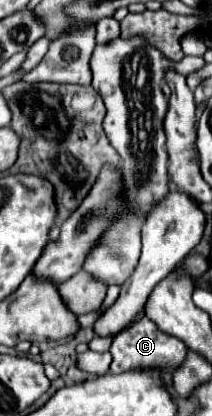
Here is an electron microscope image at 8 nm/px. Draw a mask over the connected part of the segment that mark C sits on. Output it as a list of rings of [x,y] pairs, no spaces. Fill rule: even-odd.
[[[143,317],[131,329],[117,333],[113,337],[109,353],[113,355],[111,373],[125,373],[125,371],[131,371],[137,367],[155,367],[155,369],[161,369],[165,373],[165,383],[171,385],[171,371],[179,367],[185,351],[183,351],[183,343],[177,337],[163,333],[151,319]]]

